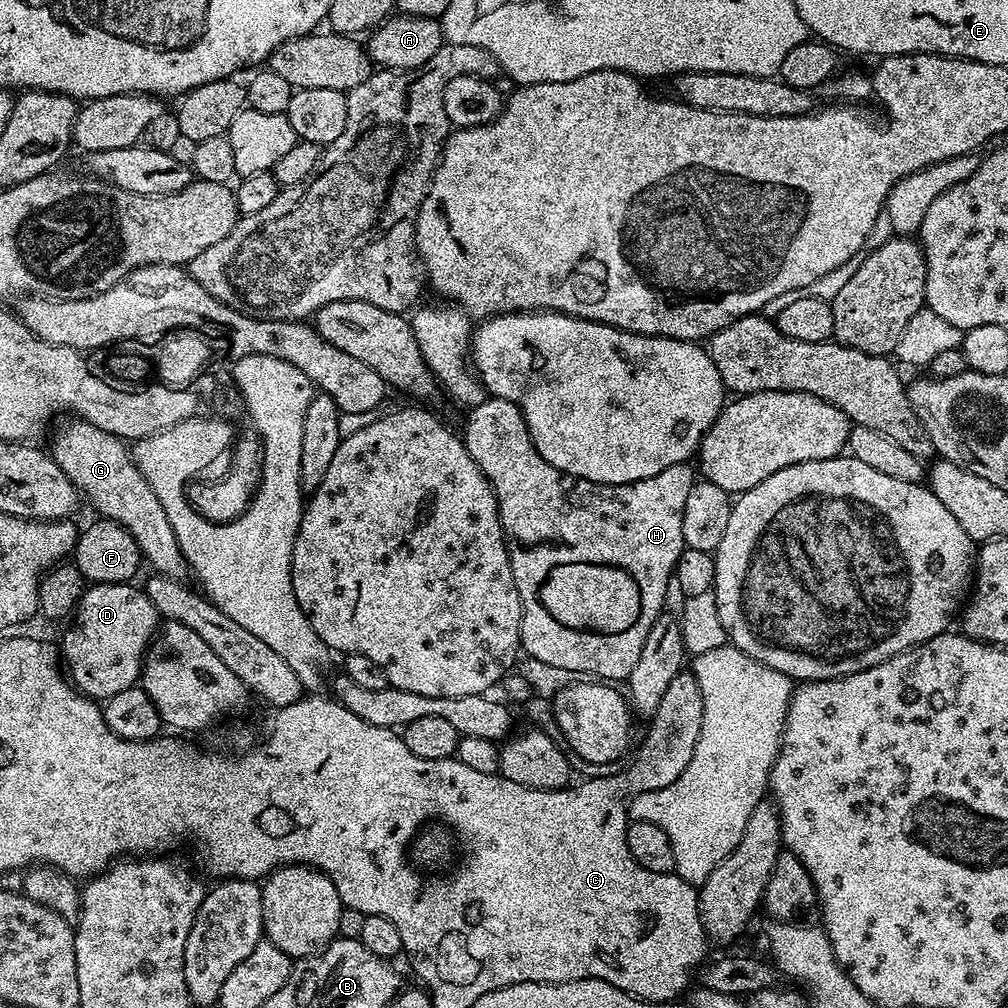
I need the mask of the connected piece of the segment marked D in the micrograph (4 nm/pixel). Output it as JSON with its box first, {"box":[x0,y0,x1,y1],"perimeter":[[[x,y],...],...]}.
{"box":[62,583,161,702],"perimeter":[[[135,583],[85,587],[74,619],[64,632],[64,652],[62,648],[62,660],[76,691],[97,702],[107,702],[111,696],[120,696],[122,690],[133,687],[141,679],[148,645],[161,620],[154,602]]]}

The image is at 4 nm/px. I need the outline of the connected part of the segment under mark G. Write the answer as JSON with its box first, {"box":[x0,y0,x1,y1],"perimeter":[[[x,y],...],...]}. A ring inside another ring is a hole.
{"box":[50,418,186,578],"perimeter":[[[79,418],[69,421],[69,424],[57,430],[50,447],[50,454],[62,466],[62,474],[70,478],[81,497],[85,501],[89,500],[100,511],[99,515],[103,519],[121,524],[132,535],[140,547],[141,557],[147,567],[148,564],[152,567],[153,573],[173,578],[183,577],[186,565],[174,534],[174,526],[170,518],[166,518],[166,510],[162,510],[158,494],[154,494],[150,482],[146,482],[132,460],[129,445],[106,430],[98,430],[98,426],[90,422]]]}

